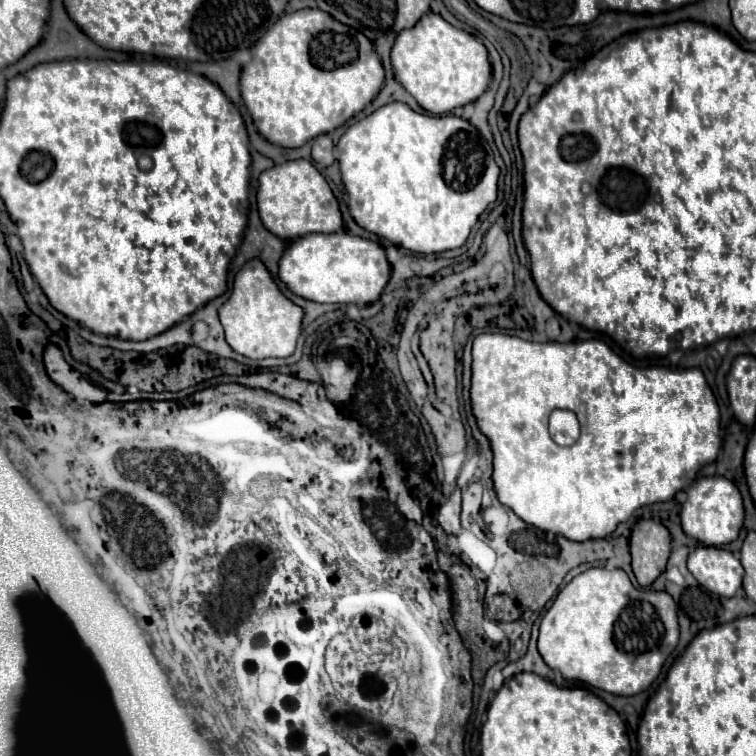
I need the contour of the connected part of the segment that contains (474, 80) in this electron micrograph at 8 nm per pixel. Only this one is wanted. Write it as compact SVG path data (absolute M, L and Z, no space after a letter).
M426 13L414 27L398 33L392 47L396 81L430 113L442 115L476 101L492 79L488 49L468 31L452 27L436 13Z

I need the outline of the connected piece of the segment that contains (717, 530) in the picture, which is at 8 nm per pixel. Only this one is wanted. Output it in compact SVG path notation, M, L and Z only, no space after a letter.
M720 475L702 477L688 487L688 499L682 505L680 519L686 535L698 539L704 545L726 545L734 541L744 523L744 505L738 487Z

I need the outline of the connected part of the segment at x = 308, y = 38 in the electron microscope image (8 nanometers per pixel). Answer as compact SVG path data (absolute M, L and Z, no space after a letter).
M300 9L280 17L258 39L252 61L242 69L240 93L260 135L274 145L296 149L322 133L342 127L378 95L382 83L384 69L368 37L340 21L334 21L330 13L322 13L320 9Z

